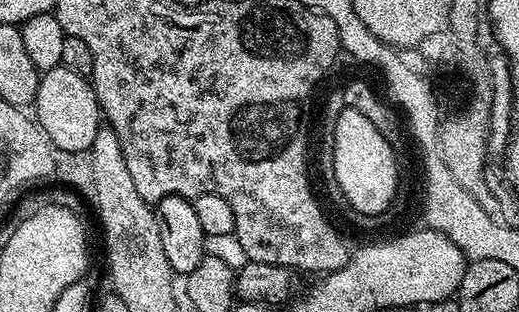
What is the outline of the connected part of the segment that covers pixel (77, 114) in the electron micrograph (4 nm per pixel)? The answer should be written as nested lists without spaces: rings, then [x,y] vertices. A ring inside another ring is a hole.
[[[64,65],[46,70],[39,79],[33,117],[56,150],[87,153],[101,126],[101,110],[99,100],[95,98],[94,85]]]

